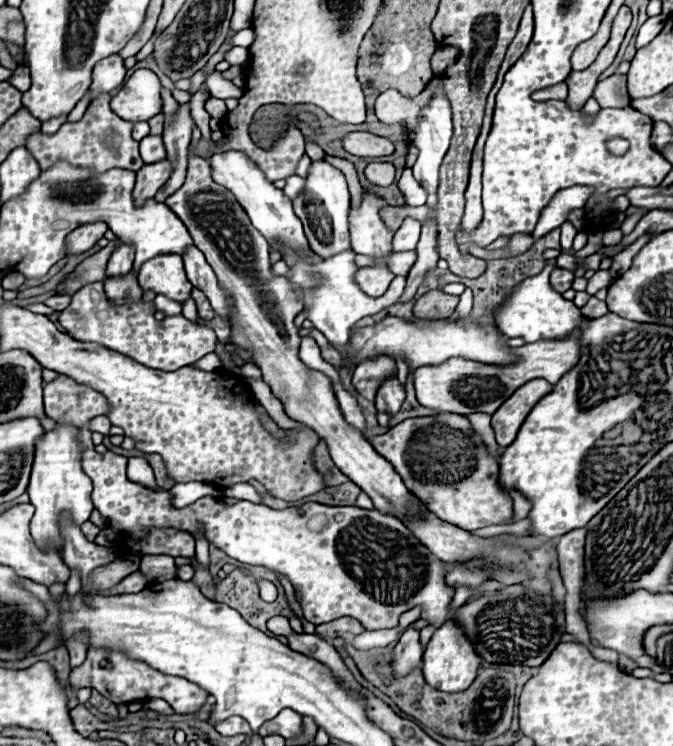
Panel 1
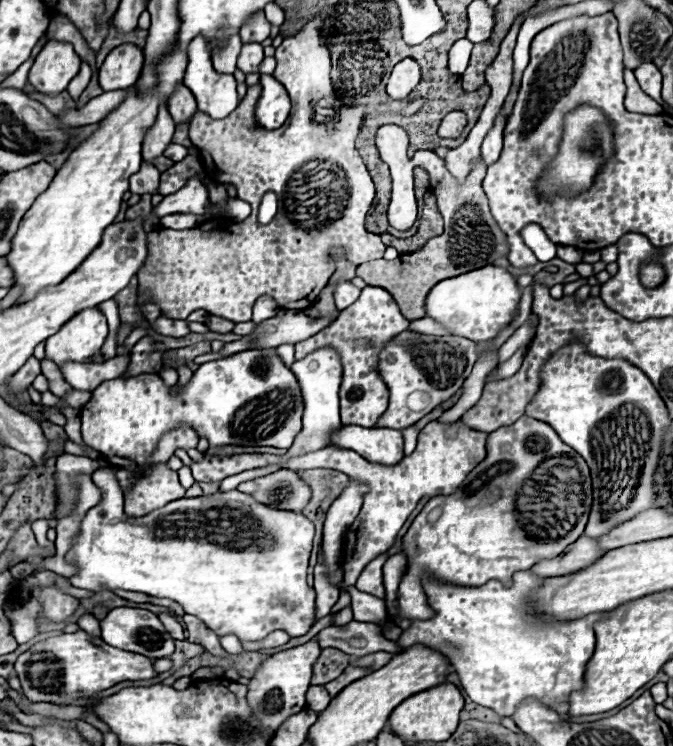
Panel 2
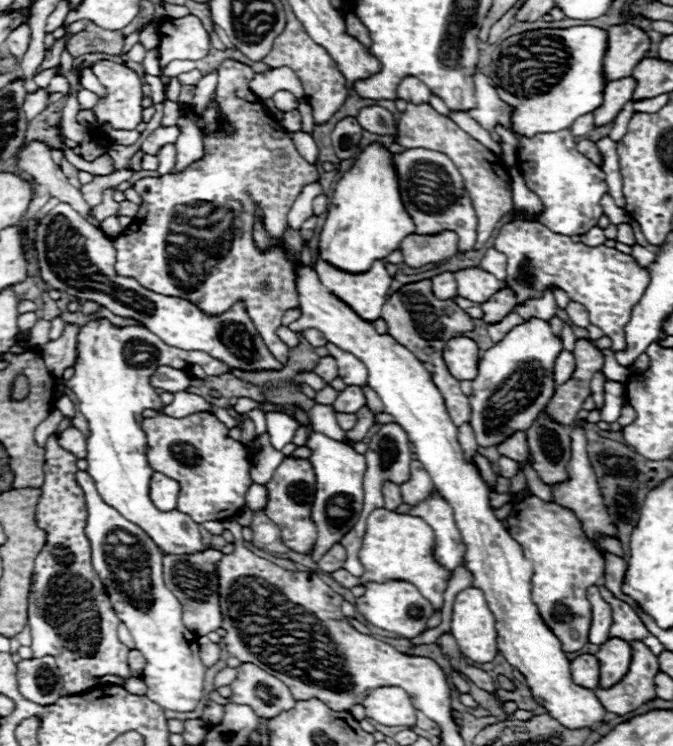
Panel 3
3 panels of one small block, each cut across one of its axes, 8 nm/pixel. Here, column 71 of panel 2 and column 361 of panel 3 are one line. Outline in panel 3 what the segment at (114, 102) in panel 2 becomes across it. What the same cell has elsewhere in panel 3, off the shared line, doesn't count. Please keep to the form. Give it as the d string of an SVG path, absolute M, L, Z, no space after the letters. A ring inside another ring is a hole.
M366 106L360 110L360 114L356 118L358 118L360 126L372 134L386 136L386 134L396 132L394 114L382 106Z

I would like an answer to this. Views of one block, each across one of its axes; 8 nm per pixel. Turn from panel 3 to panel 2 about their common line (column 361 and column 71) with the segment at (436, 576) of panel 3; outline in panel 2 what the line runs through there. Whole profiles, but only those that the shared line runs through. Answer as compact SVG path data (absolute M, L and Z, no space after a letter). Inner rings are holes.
M102 466L92 474L92 480L102 492L102 502L84 514L80 534L66 554L66 560L76 562L80 568L76 576L68 579L72 586L84 590L122 588L156 598L170 598L182 606L184 614L202 620L218 638L234 634L240 642L258 642L272 630L286 630L294 638L310 630L314 624L316 594L306 582L306 570L316 528L304 514L268 508L254 496L230 490L198 498L180 498L144 518L128 520L122 508L122 488L116 480L116 468Z

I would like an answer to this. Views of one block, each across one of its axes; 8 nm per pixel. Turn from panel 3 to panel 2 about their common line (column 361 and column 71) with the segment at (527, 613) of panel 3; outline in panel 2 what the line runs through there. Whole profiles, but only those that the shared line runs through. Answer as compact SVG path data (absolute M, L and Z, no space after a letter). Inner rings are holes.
M96 306L86 308L46 340L46 358L52 358L58 366L68 360L92 362L100 354L106 336L108 324L104 314Z

